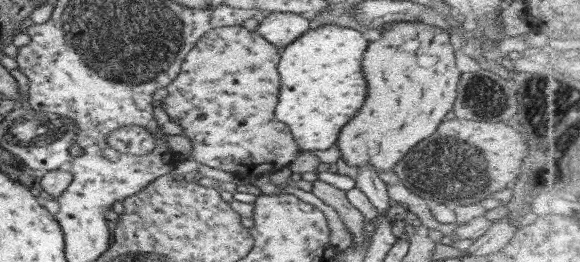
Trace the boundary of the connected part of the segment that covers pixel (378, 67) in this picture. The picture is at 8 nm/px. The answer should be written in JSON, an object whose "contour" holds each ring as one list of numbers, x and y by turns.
{"contour":[[392,22,382,28,378,40,370,40,368,50,362,56,362,72,366,72,364,106,358,110,358,114,354,114,354,118,350,118,350,122,346,122,346,126,342,126,336,142,342,160,347,165,358,168,361,164,370,163,375,171,392,170,416,142,430,136,442,122,442,118,452,111,461,72,455,65,449,35,446,28,418,28,418,23]]}

